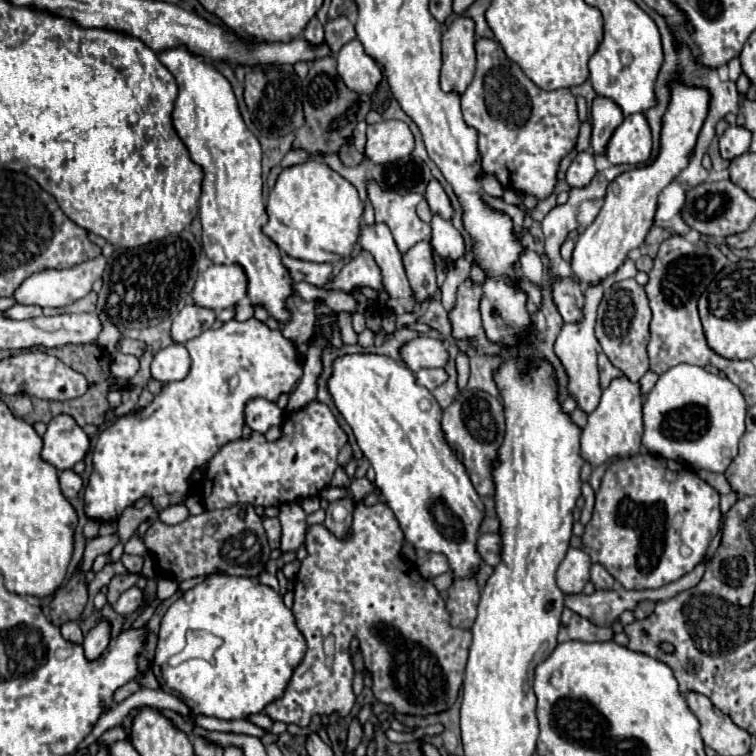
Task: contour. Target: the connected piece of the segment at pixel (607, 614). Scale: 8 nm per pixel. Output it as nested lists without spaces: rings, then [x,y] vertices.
[[[698,564],[692,572],[688,572],[686,576],[682,576],[680,580],[676,580],[676,582],[672,582],[672,584],[666,584],[664,588],[658,588],[658,590],[640,590],[640,592],[636,592],[636,590],[626,590],[626,588],[622,588],[622,586],[616,586],[616,588],[612,588],[612,590],[596,590],[594,594],[568,594],[566,596],[566,608],[570,608],[570,610],[574,610],[574,612],[578,612],[580,616],[584,616],[584,618],[588,618],[588,620],[592,620],[594,624],[600,624],[600,626],[610,626],[614,620],[618,620],[618,616],[624,612],[624,610],[634,610],[634,606],[636,606],[636,602],[638,600],[654,600],[654,602],[658,602],[658,600],[668,600],[668,598],[672,598],[672,596],[676,596],[676,592],[682,592],[682,590],[688,590],[688,588],[692,588],[692,586],[696,586],[698,582],[700,582],[700,576],[704,574],[704,564]]]

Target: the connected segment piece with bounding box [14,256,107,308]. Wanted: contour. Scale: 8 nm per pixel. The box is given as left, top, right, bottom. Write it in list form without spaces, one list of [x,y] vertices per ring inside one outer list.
[[[98,256],[96,260],[88,260],[84,264],[78,264],[76,268],[68,268],[68,270],[48,270],[48,272],[38,272],[36,276],[30,276],[28,280],[24,280],[24,284],[14,292],[14,298],[20,304],[38,304],[42,308],[50,306],[50,308],[60,308],[66,304],[72,304],[74,300],[84,298],[90,290],[92,284],[102,276],[107,266],[107,260],[104,256]]]

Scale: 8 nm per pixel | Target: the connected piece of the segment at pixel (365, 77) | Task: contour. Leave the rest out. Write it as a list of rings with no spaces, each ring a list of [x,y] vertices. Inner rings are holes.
[[[358,40],[344,44],[336,60],[338,60],[338,72],[342,80],[354,92],[372,94],[382,80],[380,66],[376,64],[376,60],[372,60],[372,56],[364,52],[364,46]]]

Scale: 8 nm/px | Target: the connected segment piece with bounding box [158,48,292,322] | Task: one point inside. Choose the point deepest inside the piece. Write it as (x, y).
(206, 116)

